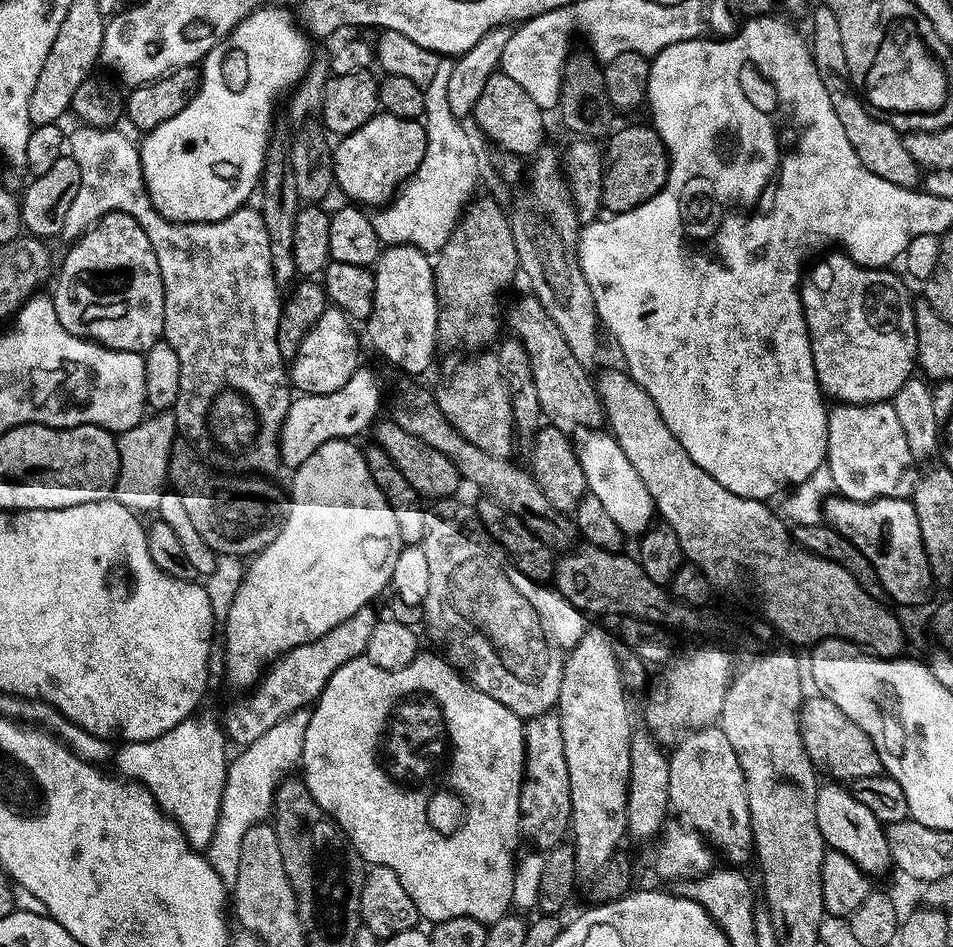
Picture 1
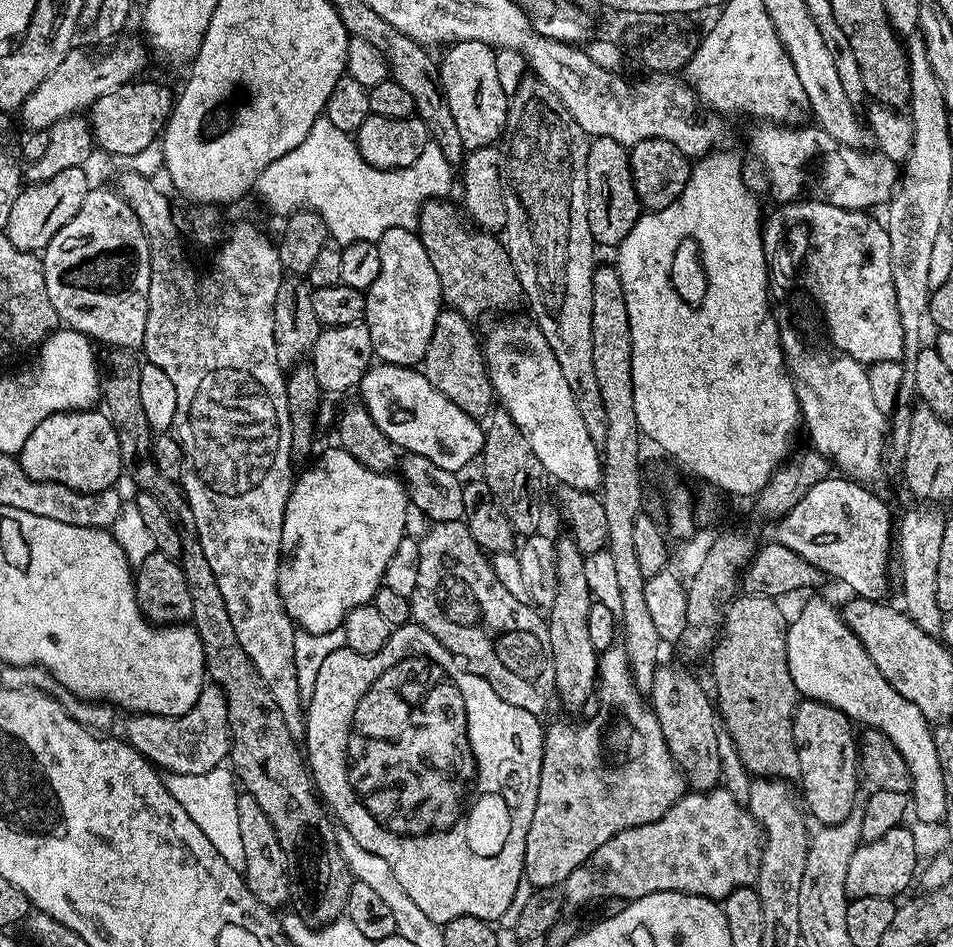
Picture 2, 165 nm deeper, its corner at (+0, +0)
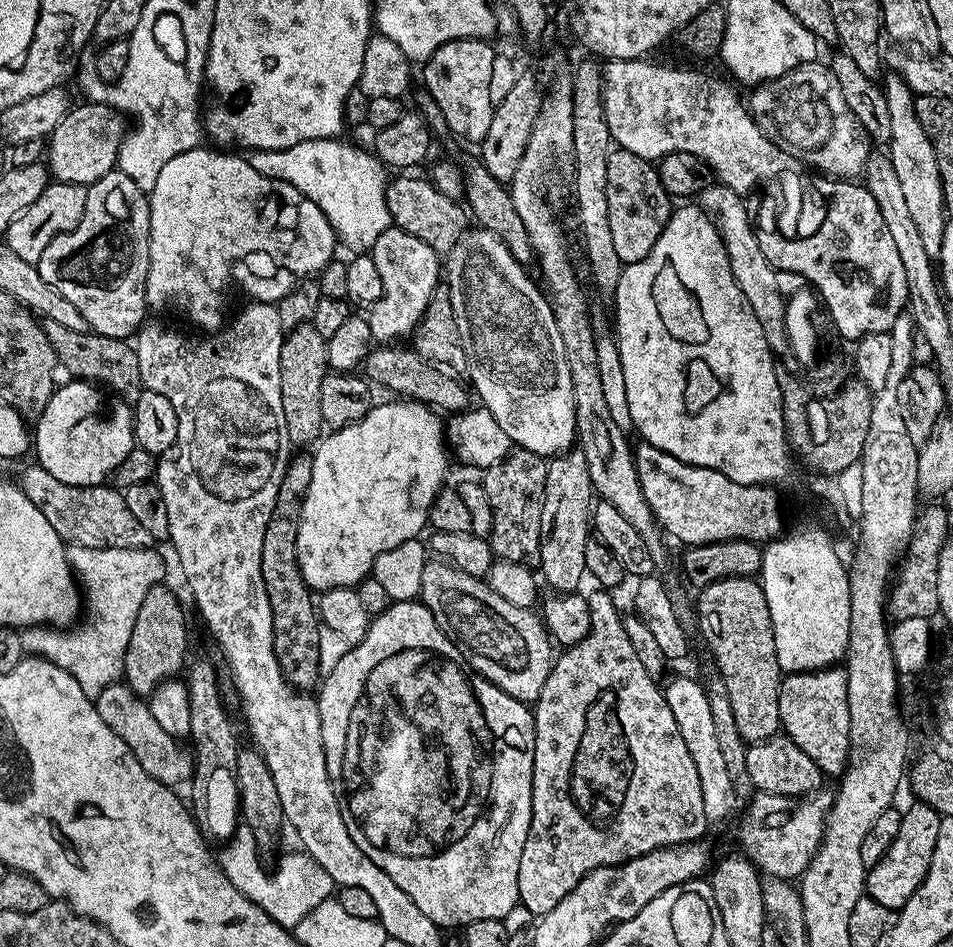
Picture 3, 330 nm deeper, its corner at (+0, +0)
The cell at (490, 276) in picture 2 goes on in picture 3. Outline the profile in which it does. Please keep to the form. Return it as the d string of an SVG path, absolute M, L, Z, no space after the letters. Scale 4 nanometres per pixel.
M400 174L397 180L387 181L384 189L386 210L390 210L395 227L406 230L406 234L414 234L414 238L422 238L422 242L426 242L426 246L433 248L437 254L446 254L469 227L469 213L453 197L442 194L431 179L419 180L412 175L416 174Z

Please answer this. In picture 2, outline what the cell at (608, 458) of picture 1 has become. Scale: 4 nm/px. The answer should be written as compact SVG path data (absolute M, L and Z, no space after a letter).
M504 314L482 332L484 364L488 367L488 377L492 383L493 393L499 403L510 414L514 426L522 430L526 442L530 442L530 450L542 462L545 473L557 480L557 485L565 488L577 488L580 492L595 493L602 484L602 452L590 438L586 425L582 422L582 414L578 414L578 406L574 402L574 394L570 394L570 386L566 386L566 378L562 378L562 366L558 366L558 358L554 358L554 350L550 350L550 342L542 334L535 320L524 316Z

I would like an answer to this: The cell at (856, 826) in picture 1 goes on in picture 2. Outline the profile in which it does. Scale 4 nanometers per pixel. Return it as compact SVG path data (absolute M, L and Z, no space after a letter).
M804 698L797 703L792 729L800 767L798 788L807 815L815 823L817 820L817 825L841 824L853 815L862 773L858 767L858 740L854 732L852 736L852 728L853 721L847 714L826 702Z

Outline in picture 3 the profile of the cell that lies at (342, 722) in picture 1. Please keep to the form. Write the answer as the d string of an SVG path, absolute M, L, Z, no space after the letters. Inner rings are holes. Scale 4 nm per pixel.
M419 599L389 603L388 609L369 623L366 638L351 645L342 662L323 677L318 688L318 703L328 780L338 798L342 822L346 822L346 830L350 830L350 838L354 838L358 850L362 850L374 866L381 868L390 882L394 882L394 886L398 886L398 890L402 890L402 894L406 894L406 898L410 898L410 902L414 902L414 906L418 906L418 910L422 910L430 922L439 924L441 929L460 930L465 924L478 922L478 918L508 918L520 904L518 862L522 862L522 846L526 846L532 821L532 767L536 737L533 709L525 701L510 698L510 694L477 674L462 658L454 642L446 638L438 622L434 622L434 614L430 614L428 607ZM484 722L488 732L494 730L488 736L484 736Z

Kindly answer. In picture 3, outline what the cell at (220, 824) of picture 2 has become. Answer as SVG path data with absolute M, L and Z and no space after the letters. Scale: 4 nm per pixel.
M245 824L239 825L229 842L221 848L223 849L218 852L217 863L226 874L226 878L229 878L230 884L237 887L248 900L258 905L283 928L295 929L310 910L335 893L336 885L330 874L303 850L284 855L276 866L274 876L270 876L260 864L260 847L253 831Z

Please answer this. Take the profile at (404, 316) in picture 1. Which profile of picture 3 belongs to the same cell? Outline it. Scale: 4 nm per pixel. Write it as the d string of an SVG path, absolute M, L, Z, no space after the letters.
M395 226L378 234L370 255L382 277L382 298L366 312L370 334L377 345L396 344L403 341L400 340L403 336L411 337L415 333L437 284L441 283L442 260L422 238L414 238L414 234L406 234L406 230Z

